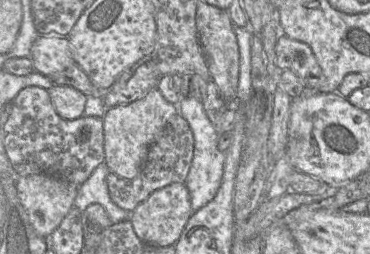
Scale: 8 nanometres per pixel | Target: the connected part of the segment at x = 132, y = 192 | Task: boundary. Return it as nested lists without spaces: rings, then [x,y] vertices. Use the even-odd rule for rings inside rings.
[[[177,113],[171,117],[156,140],[149,148],[148,154],[137,177],[126,179],[109,172],[107,185],[111,200],[121,209],[133,212],[153,192],[173,183],[185,183],[194,154],[194,136],[187,120]]]

